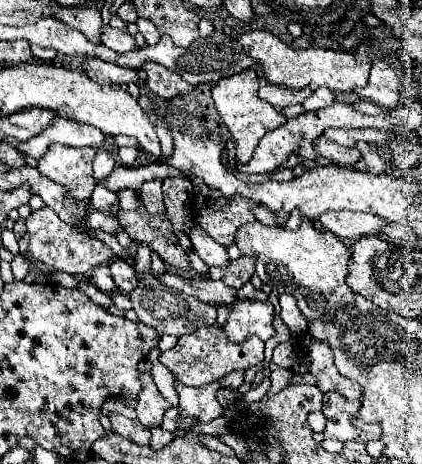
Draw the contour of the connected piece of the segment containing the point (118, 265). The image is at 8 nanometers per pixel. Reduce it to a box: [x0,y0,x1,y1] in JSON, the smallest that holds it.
[111,258,137,294]

